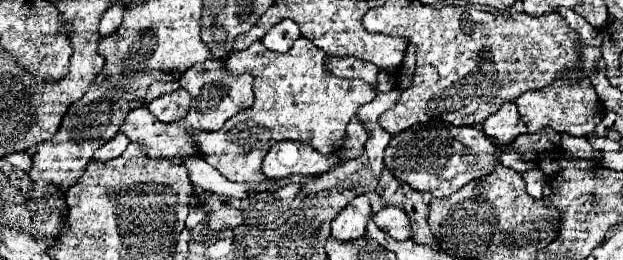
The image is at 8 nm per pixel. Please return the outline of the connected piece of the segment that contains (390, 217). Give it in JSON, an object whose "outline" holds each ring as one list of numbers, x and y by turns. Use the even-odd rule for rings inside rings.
{"outline":[[384,206,380,212,372,216,374,224,388,232,394,240,408,240,410,238,410,224,412,220,406,216,404,210,396,206]]}

